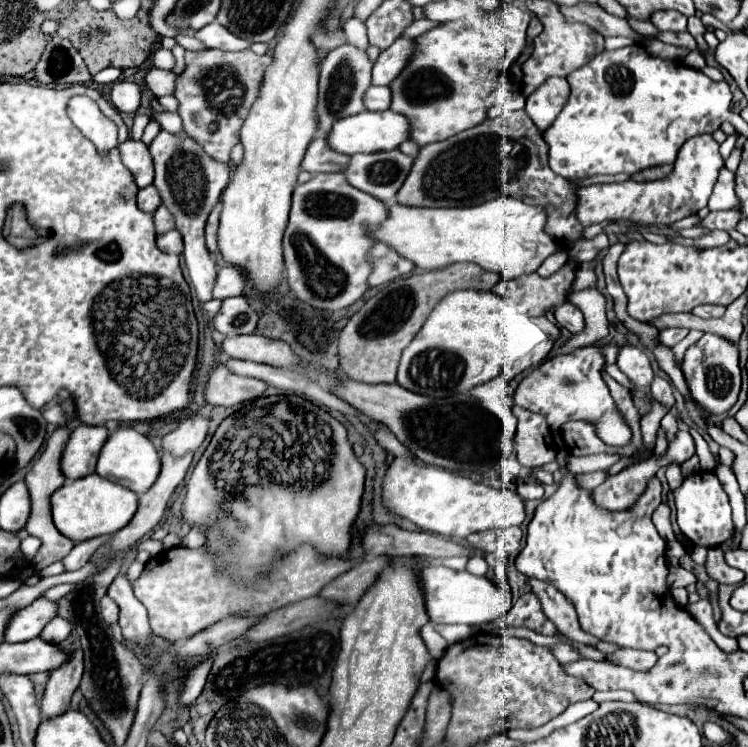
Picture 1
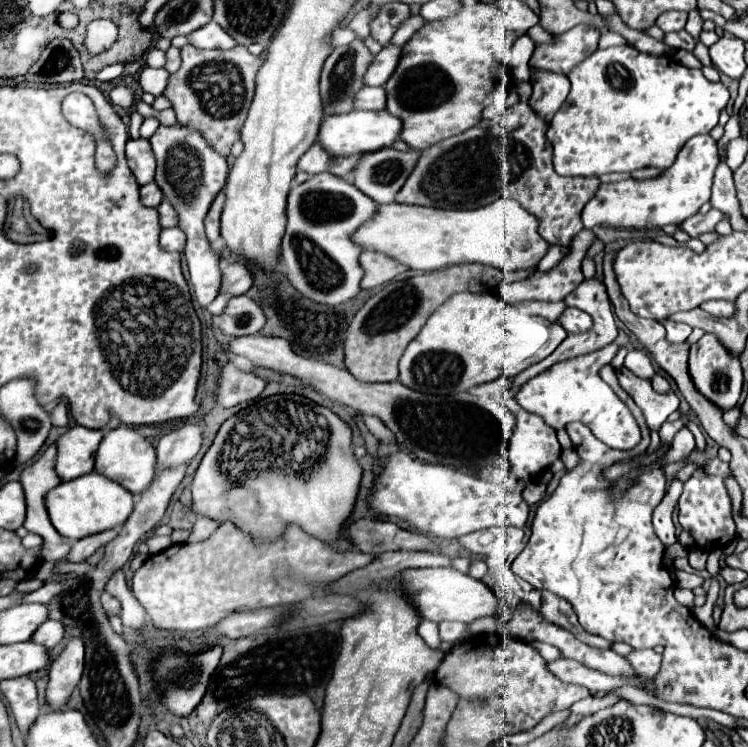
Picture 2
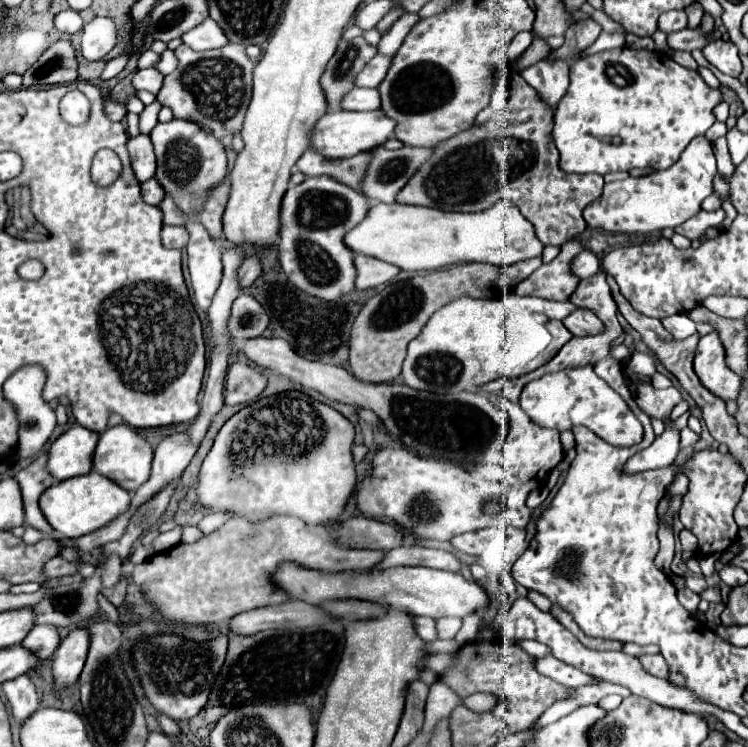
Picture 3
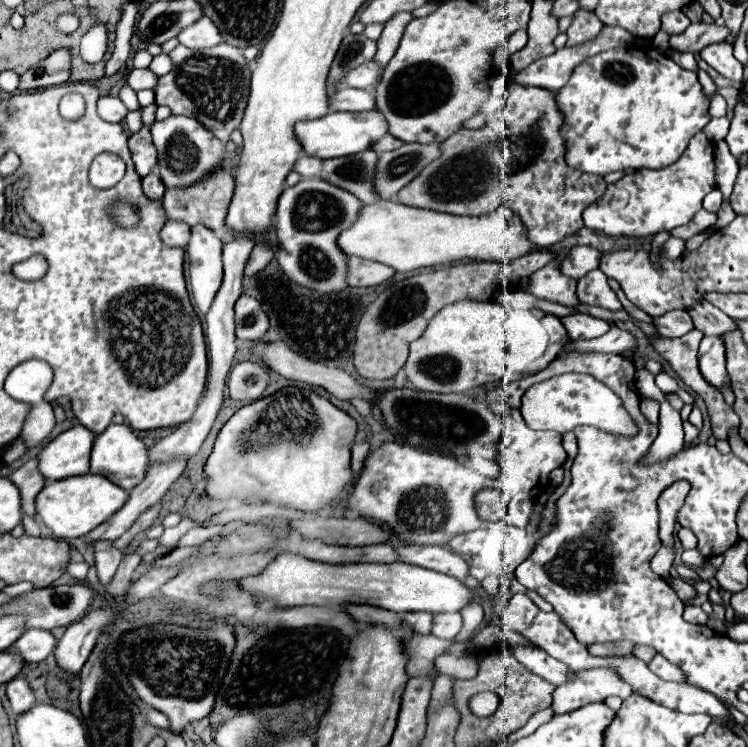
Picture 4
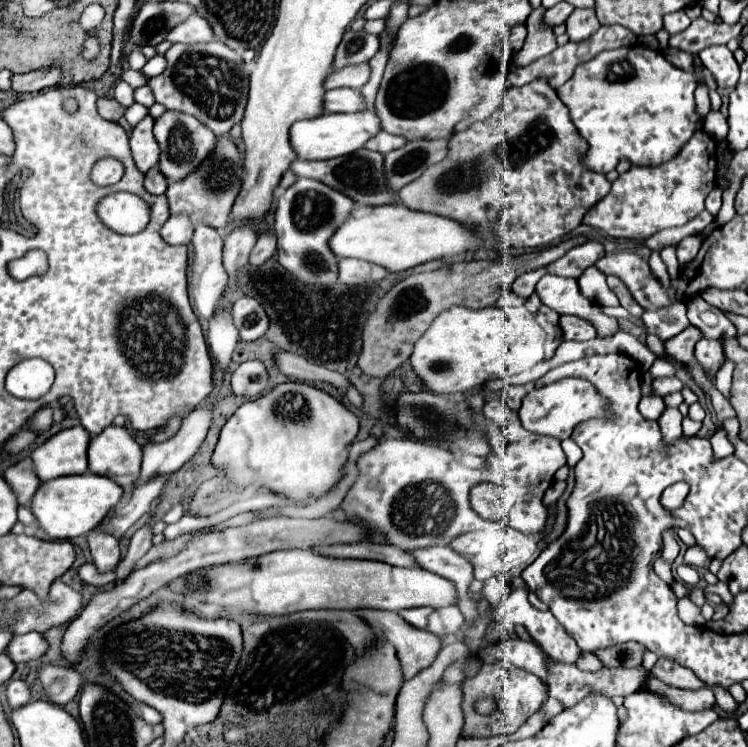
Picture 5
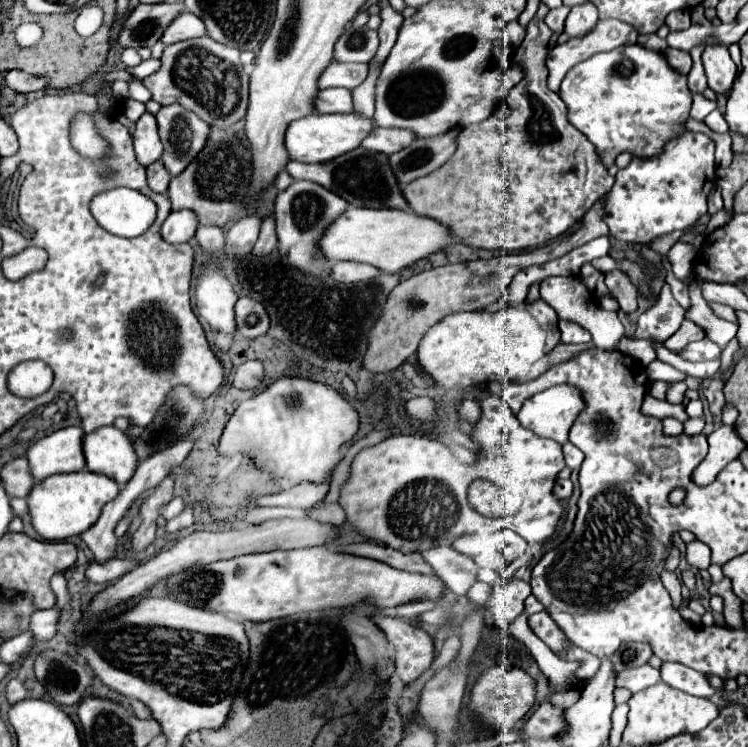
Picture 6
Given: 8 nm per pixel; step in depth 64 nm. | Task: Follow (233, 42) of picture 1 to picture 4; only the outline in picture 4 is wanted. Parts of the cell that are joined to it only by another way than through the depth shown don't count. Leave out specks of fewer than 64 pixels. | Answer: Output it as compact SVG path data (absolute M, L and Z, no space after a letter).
M204 16L202 20L198 20L198 24L192 24L190 28L184 28L178 34L178 40L192 50L202 50L202 48L218 46L222 42L222 36L220 36L216 24L208 16Z

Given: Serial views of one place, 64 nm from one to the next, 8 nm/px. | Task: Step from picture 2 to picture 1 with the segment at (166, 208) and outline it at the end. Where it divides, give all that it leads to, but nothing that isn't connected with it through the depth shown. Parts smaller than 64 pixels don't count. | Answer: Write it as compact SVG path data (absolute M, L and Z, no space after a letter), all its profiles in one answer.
M162 204L156 212L154 212L154 226L156 226L156 234L166 234L168 230L174 228L174 218L170 216L170 212L166 210L166 206Z

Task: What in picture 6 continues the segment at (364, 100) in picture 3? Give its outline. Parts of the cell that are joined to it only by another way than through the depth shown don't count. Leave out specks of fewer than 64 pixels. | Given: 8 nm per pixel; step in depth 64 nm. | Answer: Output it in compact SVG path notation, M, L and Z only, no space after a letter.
M328 88L320 90L316 98L316 112L332 114L332 112L354 112L352 92L348 88Z

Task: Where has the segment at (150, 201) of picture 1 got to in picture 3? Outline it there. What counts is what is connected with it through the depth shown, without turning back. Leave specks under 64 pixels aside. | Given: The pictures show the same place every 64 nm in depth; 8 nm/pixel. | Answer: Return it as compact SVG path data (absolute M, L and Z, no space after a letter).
M150 178L150 180L146 180L146 182L142 184L142 198L144 198L146 204L158 206L158 204L162 202L164 194L166 194L166 192L164 192L164 188L158 184L156 178Z

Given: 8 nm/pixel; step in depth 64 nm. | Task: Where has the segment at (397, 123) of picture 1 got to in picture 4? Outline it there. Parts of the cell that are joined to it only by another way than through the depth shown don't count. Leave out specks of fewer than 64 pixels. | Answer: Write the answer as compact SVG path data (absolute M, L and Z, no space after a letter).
M378 110L360 112L360 114L330 112L318 120L296 124L296 136L304 148L304 154L318 158L340 158L340 156L358 154L370 148L374 142L378 142L384 134L388 134L388 122Z

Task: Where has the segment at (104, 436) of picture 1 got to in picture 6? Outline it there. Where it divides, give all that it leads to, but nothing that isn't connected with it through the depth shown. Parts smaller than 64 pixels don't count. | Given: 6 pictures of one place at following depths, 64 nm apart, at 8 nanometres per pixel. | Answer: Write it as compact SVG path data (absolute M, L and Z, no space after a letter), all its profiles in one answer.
M70 426L36 440L26 452L32 476L36 480L46 480L54 474L84 470L86 460L82 452L82 438L84 430L80 426Z

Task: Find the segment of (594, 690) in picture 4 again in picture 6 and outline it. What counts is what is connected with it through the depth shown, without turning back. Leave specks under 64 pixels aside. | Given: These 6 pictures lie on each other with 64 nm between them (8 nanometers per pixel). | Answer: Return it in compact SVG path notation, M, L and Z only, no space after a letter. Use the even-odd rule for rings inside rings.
M528 596L526 600L526 614L516 618L510 626L510 634L514 638L518 638L518 642L522 642L534 656L534 660L538 662L542 674L548 678L552 688L558 688L558 692L570 692L570 690L582 690L590 680L580 680L574 676L574 664L568 660L558 658L556 654L552 654L552 650L530 630L526 618L530 614L544 611L545 607L538 602L534 596ZM640 666L640 668L630 668L630 670L622 670L616 676L616 688L626 688L632 694L636 694L638 690L644 690L648 686L654 686L660 682L660 672L652 666Z

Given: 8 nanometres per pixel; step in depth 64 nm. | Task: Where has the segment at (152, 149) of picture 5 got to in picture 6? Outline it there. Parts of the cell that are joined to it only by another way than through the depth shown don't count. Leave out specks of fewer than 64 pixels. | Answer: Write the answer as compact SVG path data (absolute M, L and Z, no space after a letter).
M144 114L138 122L136 122L136 130L132 134L134 138L134 152L136 152L136 160L148 168L150 164L154 164L156 160L160 160L162 154L162 144L158 140L158 124L156 118L152 114Z

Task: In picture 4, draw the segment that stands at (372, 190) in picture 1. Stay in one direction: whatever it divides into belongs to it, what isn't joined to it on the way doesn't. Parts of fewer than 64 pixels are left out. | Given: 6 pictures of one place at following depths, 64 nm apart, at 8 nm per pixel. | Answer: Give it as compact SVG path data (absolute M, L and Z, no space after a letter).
M404 144L394 152L382 152L374 172L374 192L382 200L392 200L430 160L438 158L438 152L440 144Z

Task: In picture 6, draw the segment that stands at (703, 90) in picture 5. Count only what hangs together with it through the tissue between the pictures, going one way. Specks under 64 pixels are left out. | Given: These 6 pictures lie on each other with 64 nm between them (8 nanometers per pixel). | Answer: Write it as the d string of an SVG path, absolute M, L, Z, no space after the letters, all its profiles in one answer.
M694 94L694 104L692 104L690 116L696 118L696 120L704 120L714 108L716 108L716 102L710 102L710 100L704 98L702 94Z

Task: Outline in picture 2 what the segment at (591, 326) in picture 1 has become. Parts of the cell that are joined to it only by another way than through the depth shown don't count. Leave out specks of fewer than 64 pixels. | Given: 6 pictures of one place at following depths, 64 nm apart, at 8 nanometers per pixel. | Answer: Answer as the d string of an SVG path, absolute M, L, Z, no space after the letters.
M590 278L590 280L584 280L574 292L570 292L570 296L566 296L566 300L564 300L568 306L574 306L574 308L580 308L580 310L584 310L586 314L590 314L592 316L592 328L588 330L588 332L584 332L584 334L570 334L550 356L546 356L544 360L540 360L538 364L534 364L534 366L530 366L530 368L526 368L524 372L520 372L516 378L514 378L514 388L512 388L512 394L514 392L518 392L518 388L520 388L520 384L524 384L526 380L530 380L532 376L536 376L538 372L544 372L546 368L550 368L552 364L556 364L558 360L564 360L564 358L568 358L568 356L578 356L578 354L582 354L582 352L590 352L590 350L598 350L598 348L602 348L604 344L610 344L616 336L618 336L618 328L616 328L616 322L614 322L614 314L612 314L612 308L610 308L610 298L606 296L606 288L604 288L604 284L600 282L600 280L596 280L596 278Z

